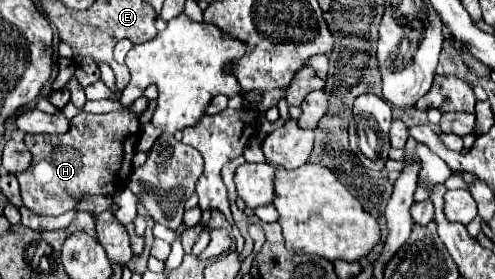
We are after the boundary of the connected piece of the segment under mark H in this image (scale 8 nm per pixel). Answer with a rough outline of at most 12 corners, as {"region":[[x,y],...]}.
{"region":[[138,116],[26,134],[24,204],[60,216],[128,182]]}

